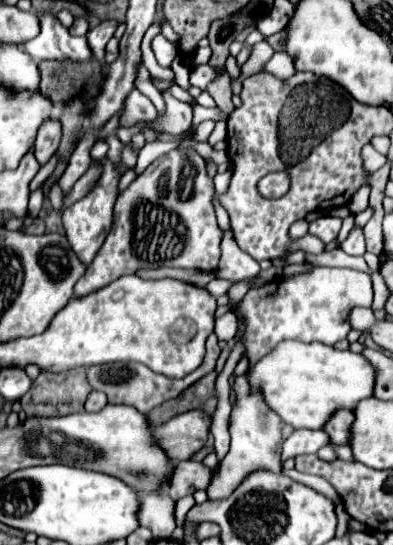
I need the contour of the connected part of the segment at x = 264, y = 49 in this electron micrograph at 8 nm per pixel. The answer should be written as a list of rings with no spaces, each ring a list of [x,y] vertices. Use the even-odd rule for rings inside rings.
[[[263,40],[252,46],[252,52],[249,59],[241,67],[240,76],[231,81],[231,89],[234,95],[239,95],[242,90],[242,81],[245,78],[260,72],[264,64],[273,56],[274,50],[269,46],[266,40]]]

